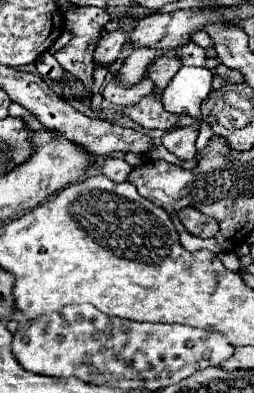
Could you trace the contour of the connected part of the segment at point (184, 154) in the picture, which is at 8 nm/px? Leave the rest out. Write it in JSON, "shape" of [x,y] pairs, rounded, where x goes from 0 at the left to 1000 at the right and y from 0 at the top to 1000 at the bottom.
{"shape":[[[744,321],[744,326],[697,326],[673,331],[642,346],[642,372],[689,392],[705,407],[744,407],[776,392],[768,382],[768,351],[783,341],[776,321]]]}

